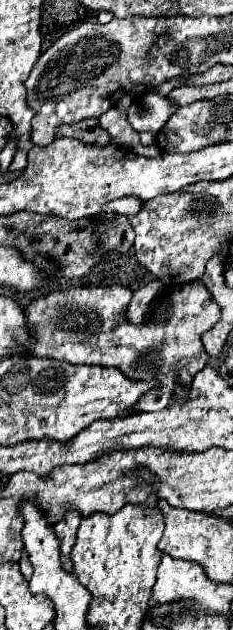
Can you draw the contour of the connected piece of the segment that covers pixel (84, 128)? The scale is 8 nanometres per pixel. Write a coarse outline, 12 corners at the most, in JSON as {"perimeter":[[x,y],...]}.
{"perimeter":[[98,120],[64,124],[56,138],[76,138],[82,144],[108,146],[108,132]]}

